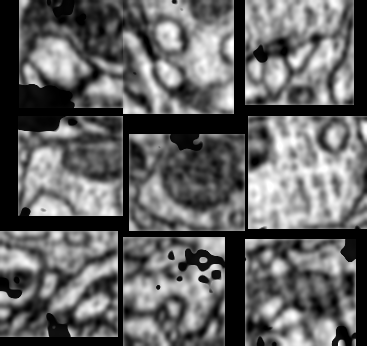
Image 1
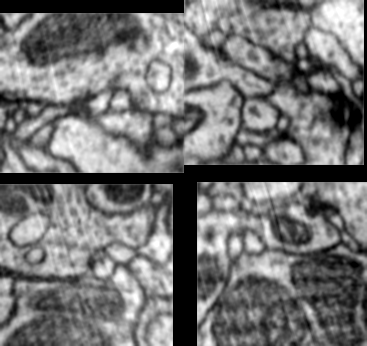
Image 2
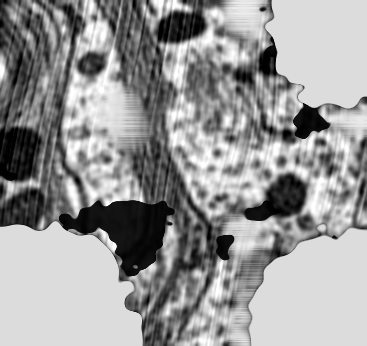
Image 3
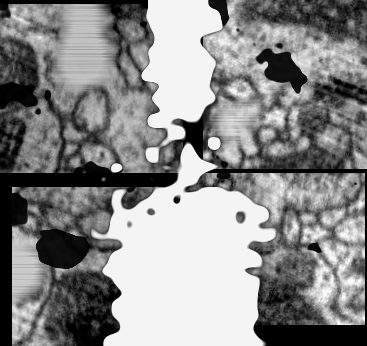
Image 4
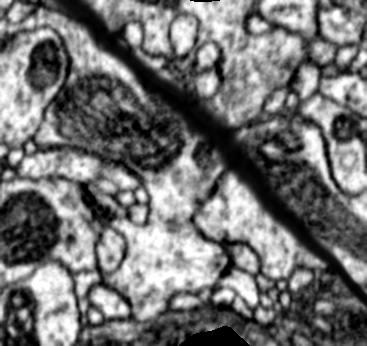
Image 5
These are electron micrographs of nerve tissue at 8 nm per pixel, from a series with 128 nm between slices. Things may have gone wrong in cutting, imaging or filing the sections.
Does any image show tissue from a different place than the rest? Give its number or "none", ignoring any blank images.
3

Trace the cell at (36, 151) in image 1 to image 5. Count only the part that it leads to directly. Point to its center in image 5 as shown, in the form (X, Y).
(70, 163)

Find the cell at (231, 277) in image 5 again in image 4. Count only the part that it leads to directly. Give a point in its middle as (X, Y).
(248, 143)

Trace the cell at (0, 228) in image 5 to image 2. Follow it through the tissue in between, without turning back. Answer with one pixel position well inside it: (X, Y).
(194, 65)

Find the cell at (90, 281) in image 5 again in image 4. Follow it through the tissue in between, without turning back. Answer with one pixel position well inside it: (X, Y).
(71, 132)

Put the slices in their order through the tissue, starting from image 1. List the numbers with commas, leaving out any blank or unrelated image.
1, 2, 4, 5

